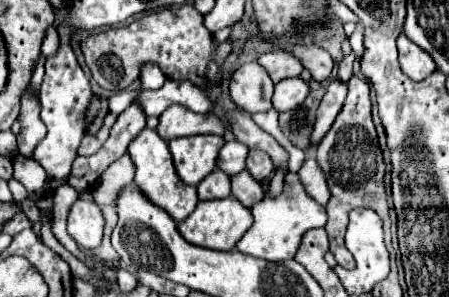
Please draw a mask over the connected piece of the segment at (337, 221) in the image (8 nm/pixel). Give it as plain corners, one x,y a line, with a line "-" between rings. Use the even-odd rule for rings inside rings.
350,77
348,81
348,97
338,113
334,125
326,133
326,137
318,143
318,163
326,173
328,187
330,187
330,201
326,205
328,211
328,223
326,223
326,233
330,239
330,251
334,253
338,265
353,269
355,261
350,251
344,247
344,231
346,231
346,221
348,213
356,207
370,207
376,213
384,213
386,227
390,229
388,221
388,203
386,203
386,193
384,193
384,161
382,153
378,149
378,139
374,131
374,123
370,117
370,87
364,79
360,77

